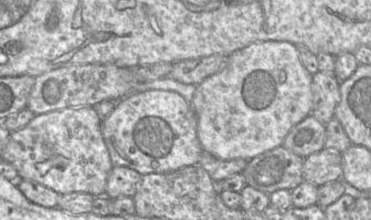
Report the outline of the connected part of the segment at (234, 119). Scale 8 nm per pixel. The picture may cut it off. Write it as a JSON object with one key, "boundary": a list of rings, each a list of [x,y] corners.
{"boundary":[[[262,41],[251,43],[243,49],[237,50],[228,57],[227,63],[217,73],[209,76],[197,85],[193,95],[191,105],[197,118],[197,136],[202,149],[221,160],[239,158],[251,160],[266,151],[281,146],[290,130],[311,114],[313,107],[312,77],[313,75],[305,68],[299,58],[298,47],[293,43],[286,41]]]}

